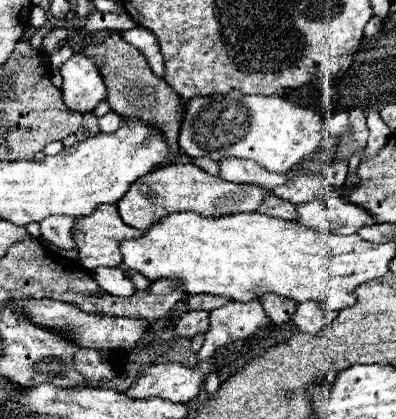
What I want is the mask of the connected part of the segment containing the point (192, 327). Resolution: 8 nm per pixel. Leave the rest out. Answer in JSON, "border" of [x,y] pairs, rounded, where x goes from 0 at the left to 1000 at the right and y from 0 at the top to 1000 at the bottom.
{"border":[[[467,745],[447,778],[442,778],[442,802],[467,802],[467,807],[487,807],[497,792],[523,792],[523,754],[528,745]]]}

